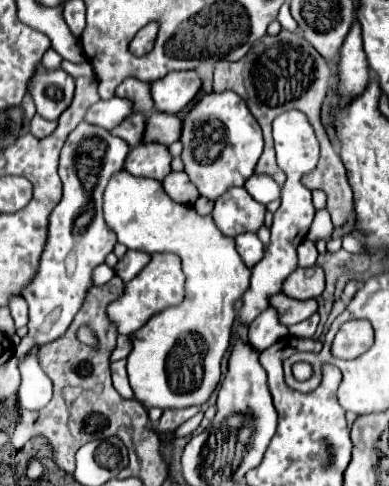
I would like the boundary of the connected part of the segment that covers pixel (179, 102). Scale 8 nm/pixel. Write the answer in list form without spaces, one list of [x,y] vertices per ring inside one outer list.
[[[174,71],[152,85],[152,97],[160,111],[180,113],[202,91],[202,79],[196,71]]]

